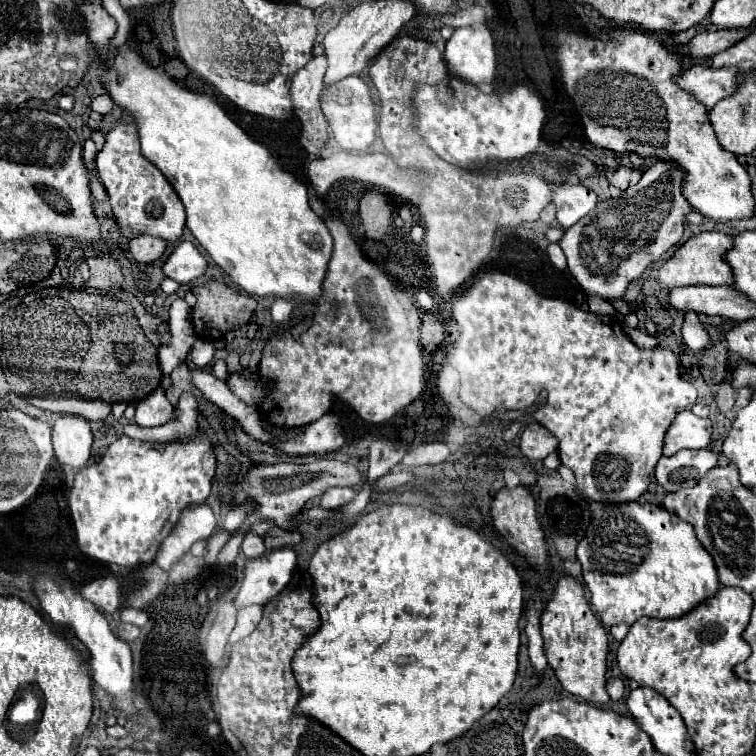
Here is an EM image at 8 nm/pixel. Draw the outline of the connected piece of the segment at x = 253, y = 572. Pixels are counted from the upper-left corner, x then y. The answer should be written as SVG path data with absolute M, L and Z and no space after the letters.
M279 548L267 552L265 556L247 560L243 570L245 578L235 598L237 608L249 604L265 606L291 582L295 568L297 568L297 552L293 548Z

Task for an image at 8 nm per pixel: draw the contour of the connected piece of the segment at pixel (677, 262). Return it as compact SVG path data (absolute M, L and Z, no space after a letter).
M703 232L699 236L691 236L675 254L671 260L667 260L659 270L659 284L663 288L677 288L677 286L721 286L721 284L733 284L731 266L725 262L725 254L733 248L733 236L723 232Z

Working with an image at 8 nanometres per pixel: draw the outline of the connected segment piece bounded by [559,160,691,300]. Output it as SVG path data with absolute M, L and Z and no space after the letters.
M657 160L635 186L617 198L597 202L593 214L565 230L559 246L567 256L573 278L587 294L597 294L605 300L623 298L627 284L681 240L685 216L691 212L689 202L681 194L681 180L683 172L675 164Z

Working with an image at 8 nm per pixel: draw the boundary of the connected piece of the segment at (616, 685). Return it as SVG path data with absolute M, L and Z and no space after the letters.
M611 678L611 680L607 682L607 692L609 692L609 696L611 696L613 702L621 700L623 694L625 694L625 682L619 680L619 678Z

